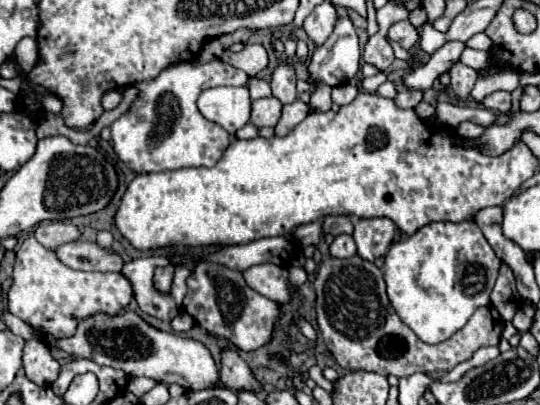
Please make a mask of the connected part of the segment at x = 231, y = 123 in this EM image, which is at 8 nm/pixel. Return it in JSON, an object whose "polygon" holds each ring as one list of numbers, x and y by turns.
{"polygon":[[246,86,208,88,198,98,198,110,210,122,220,124,230,136,250,120,250,94]]}

